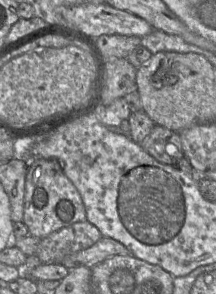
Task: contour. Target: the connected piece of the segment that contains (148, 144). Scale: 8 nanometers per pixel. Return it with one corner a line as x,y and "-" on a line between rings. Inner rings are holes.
155,125
141,145
154,159
167,165
177,166
184,157
179,133
160,125

